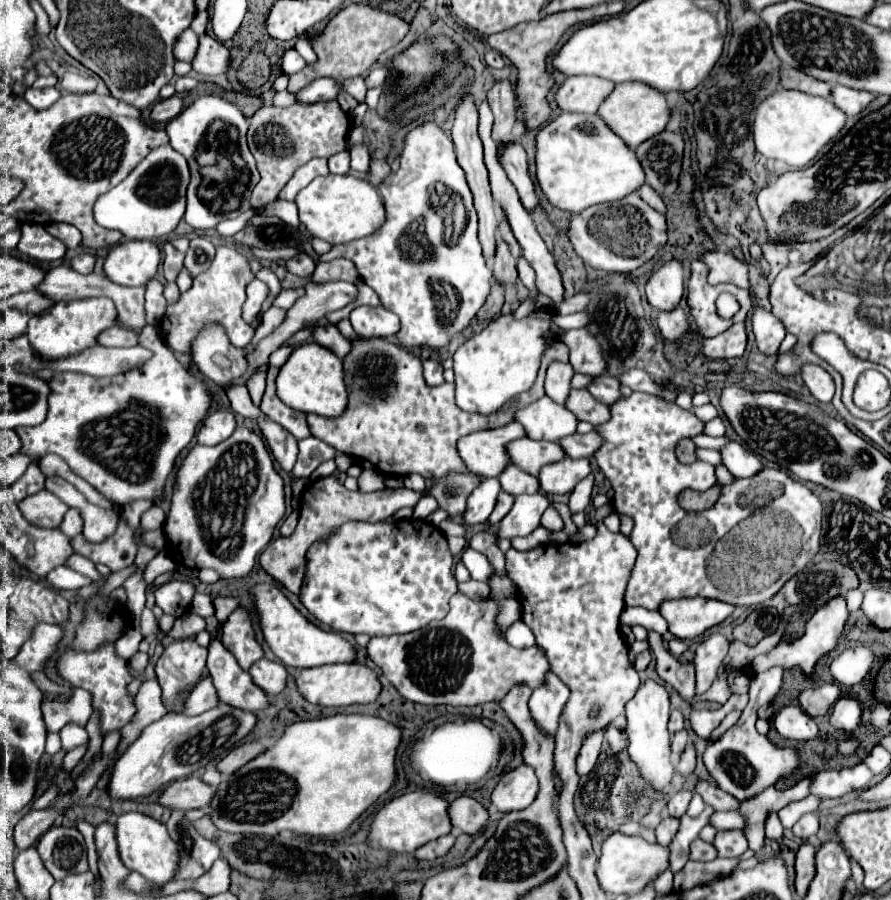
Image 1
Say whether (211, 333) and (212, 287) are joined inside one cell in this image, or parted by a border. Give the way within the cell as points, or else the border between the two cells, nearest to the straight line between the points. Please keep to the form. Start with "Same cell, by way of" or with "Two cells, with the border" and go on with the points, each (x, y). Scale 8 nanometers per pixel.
Two cells, with the border (190, 354), (192, 340), (196, 337), (200, 326), (211, 321), (221, 324), (226, 329), (228, 338), (233, 345), (236, 345), (238, 348), (243, 347)

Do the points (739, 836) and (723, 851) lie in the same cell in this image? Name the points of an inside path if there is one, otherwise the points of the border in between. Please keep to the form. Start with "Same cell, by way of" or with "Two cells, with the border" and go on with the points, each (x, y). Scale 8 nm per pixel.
Same cell, by way of (726, 841), (722, 850)

